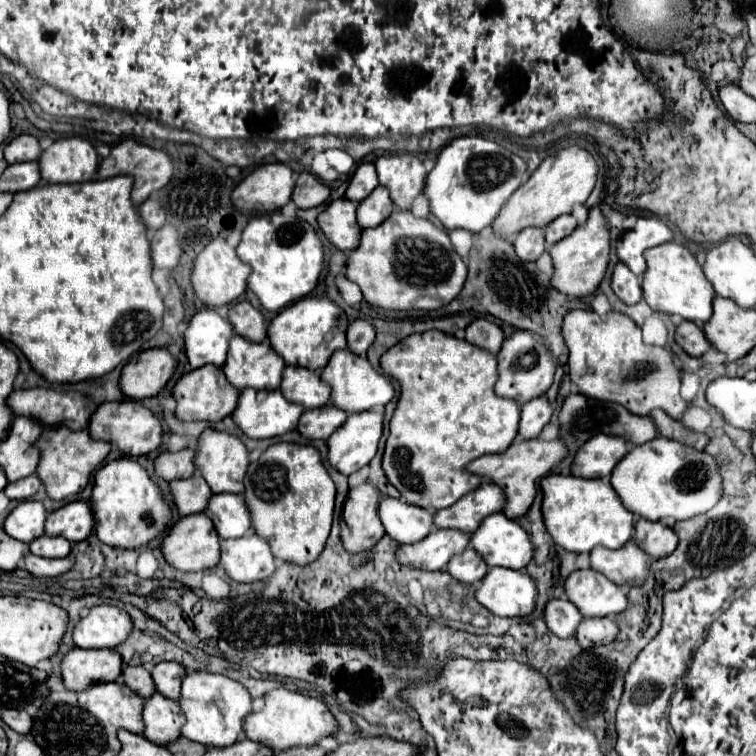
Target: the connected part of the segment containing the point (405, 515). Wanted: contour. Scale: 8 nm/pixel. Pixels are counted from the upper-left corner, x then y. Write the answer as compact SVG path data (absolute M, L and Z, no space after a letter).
M383 497L379 503L379 517L385 533L401 545L413 545L427 537L433 529L433 513L423 507L409 505L401 499Z

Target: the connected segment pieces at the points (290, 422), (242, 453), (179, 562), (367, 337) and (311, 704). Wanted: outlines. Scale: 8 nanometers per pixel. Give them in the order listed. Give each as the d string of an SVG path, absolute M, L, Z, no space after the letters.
M243 389L239 407L233 411L233 421L247 437L269 439L293 431L303 411L303 405L287 401L279 389Z
M205 429L201 433L195 465L201 469L201 475L205 477L213 493L243 493L243 477L247 473L249 463L249 451L239 437L217 429Z
M205 513L187 515L163 539L167 563L181 571L203 571L219 565L219 535Z
M355 319L347 329L347 345L353 353L365 355L375 341L375 327L365 319Z
M279 687L265 693L263 701L265 701L263 709L253 711L249 713L249 717L245 717L243 731L247 739L269 745L273 751L283 751L283 749L299 747L299 745L315 745L321 737L333 735L337 731L335 717L329 713L325 703L315 697Z

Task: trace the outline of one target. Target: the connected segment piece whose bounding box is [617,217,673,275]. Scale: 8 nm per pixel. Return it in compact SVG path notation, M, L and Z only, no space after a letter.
M639 217L635 227L627 231L617 243L619 261L623 261L633 273L641 275L647 269L647 261L643 257L645 249L667 243L673 239L671 227L659 217Z

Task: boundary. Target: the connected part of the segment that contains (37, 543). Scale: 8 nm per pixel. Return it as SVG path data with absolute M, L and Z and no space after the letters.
M41 535L39 539L35 539L29 547L31 547L31 553L39 557L67 557L71 551L71 543L67 539L47 537L47 535Z

